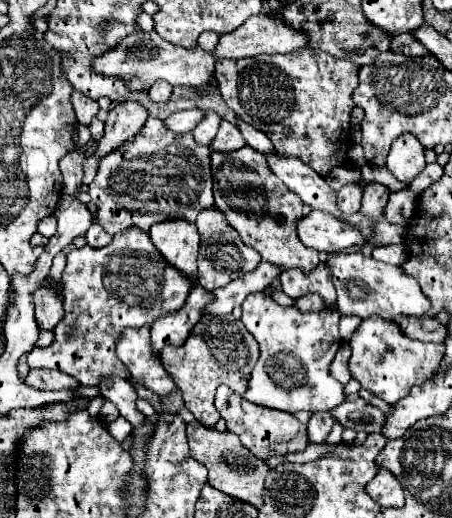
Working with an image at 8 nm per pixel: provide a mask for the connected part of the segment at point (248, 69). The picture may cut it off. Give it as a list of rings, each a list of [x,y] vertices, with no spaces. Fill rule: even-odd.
[[[298,48],[290,54],[254,56],[242,60],[216,60],[216,72],[220,82],[220,94],[224,102],[236,112],[236,116],[250,126],[262,130],[274,144],[278,156],[294,156],[314,168],[318,174],[328,174],[336,166],[350,166],[350,112],[354,108],[352,92],[358,86],[358,66],[350,60],[334,58],[326,52],[314,52],[312,48]]]

